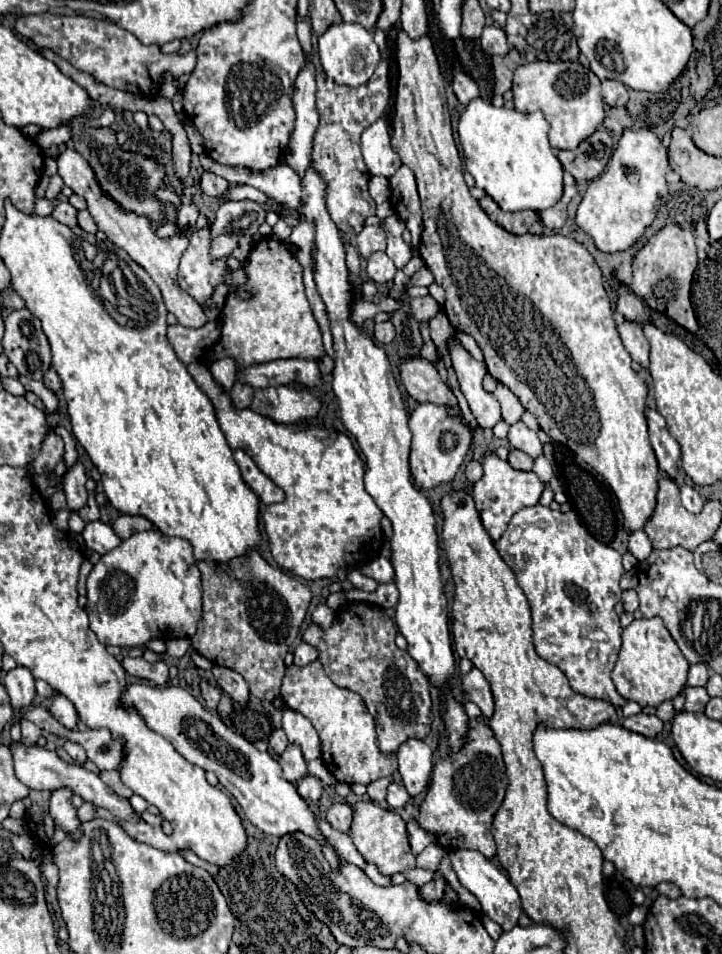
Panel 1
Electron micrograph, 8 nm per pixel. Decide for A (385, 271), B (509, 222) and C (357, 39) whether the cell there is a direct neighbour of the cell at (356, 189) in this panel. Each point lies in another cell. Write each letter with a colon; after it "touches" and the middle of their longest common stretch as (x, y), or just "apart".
A: apart
B: apart
C: touches (351, 85)

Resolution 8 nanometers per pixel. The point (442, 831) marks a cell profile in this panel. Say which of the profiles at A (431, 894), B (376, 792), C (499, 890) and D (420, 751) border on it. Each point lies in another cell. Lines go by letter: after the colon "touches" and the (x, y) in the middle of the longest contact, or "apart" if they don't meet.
A: apart
B: apart
C: touches (475, 850)
D: touches (429, 781)

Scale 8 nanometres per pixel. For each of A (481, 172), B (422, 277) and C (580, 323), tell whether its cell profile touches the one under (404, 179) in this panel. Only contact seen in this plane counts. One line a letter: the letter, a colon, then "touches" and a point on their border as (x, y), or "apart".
A: apart
B: apart
C: touches (419, 202)

